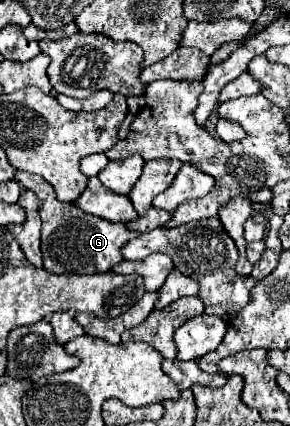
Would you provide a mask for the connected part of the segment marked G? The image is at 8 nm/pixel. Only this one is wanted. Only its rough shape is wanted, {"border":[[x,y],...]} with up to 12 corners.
{"border":[[38,175],[16,181],[38,197],[44,269],[102,273],[136,237],[56,199]]}

